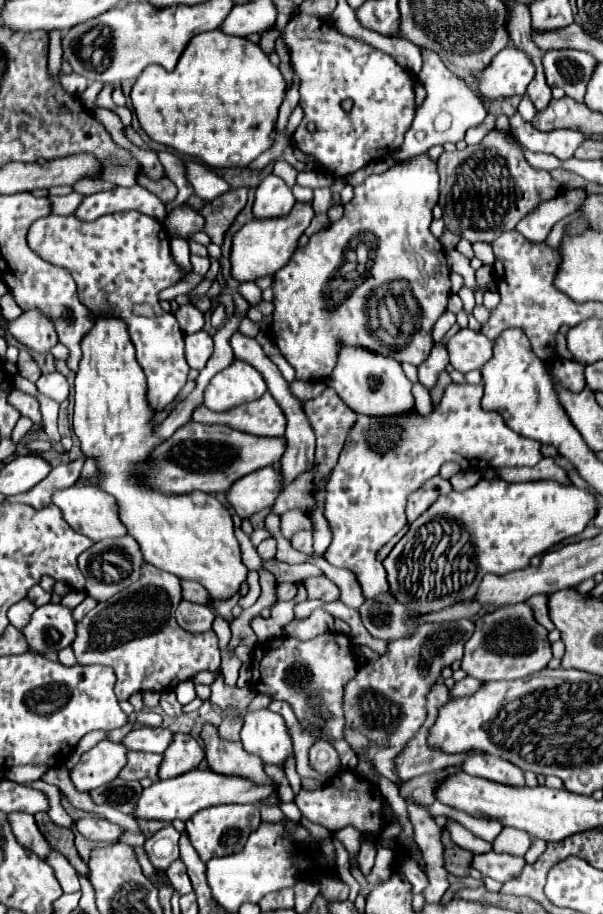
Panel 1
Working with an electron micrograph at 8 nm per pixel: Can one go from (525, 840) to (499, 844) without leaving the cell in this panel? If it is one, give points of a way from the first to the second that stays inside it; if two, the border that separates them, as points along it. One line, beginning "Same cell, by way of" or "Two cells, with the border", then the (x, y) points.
Same cell, by way of (512, 844)

